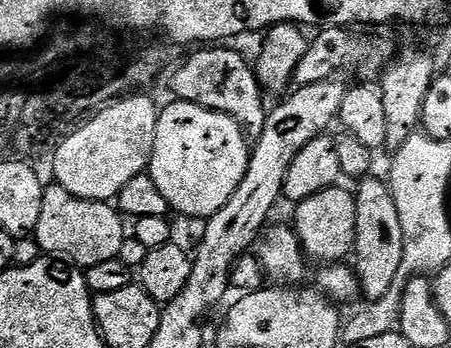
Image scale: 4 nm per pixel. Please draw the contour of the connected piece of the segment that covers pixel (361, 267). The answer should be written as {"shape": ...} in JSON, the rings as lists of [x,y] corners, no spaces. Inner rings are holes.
{"shape":[[[368,176],[358,183],[359,190],[354,191],[357,204],[357,232],[355,233],[355,248],[353,251],[353,269],[359,280],[362,297],[367,297],[368,303],[381,300],[389,288],[393,288],[393,280],[397,280],[397,268],[401,268],[403,255],[403,233],[401,232],[401,216],[397,216],[397,204],[393,204],[390,185],[376,176]]]}

